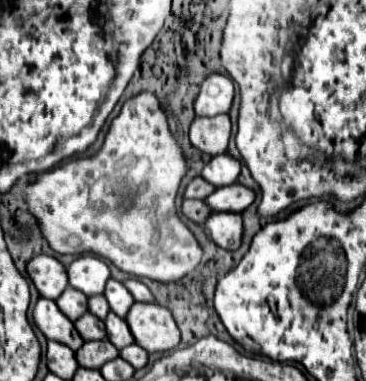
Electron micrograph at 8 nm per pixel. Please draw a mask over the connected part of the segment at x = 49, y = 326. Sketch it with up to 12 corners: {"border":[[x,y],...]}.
{"border":[[40,298],[34,324],[74,352],[84,344],[54,300]]}

